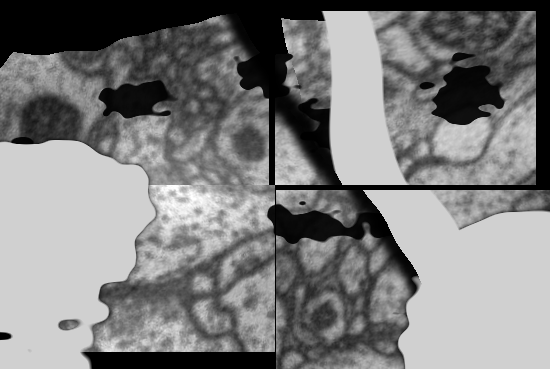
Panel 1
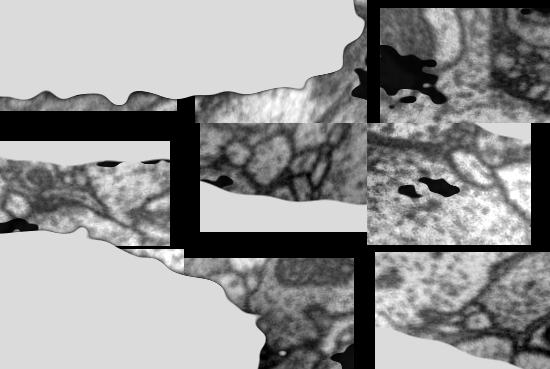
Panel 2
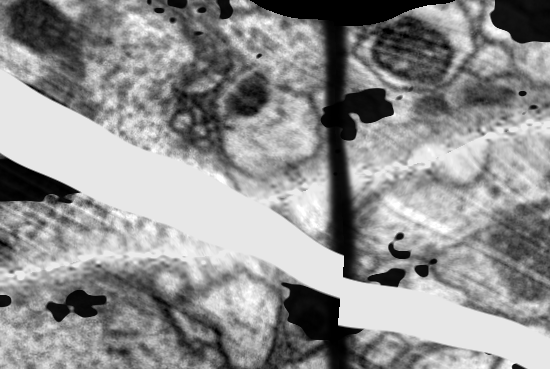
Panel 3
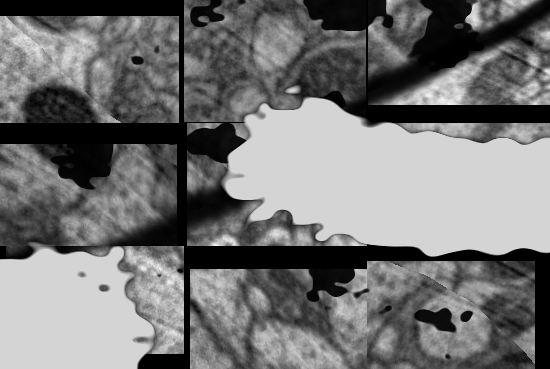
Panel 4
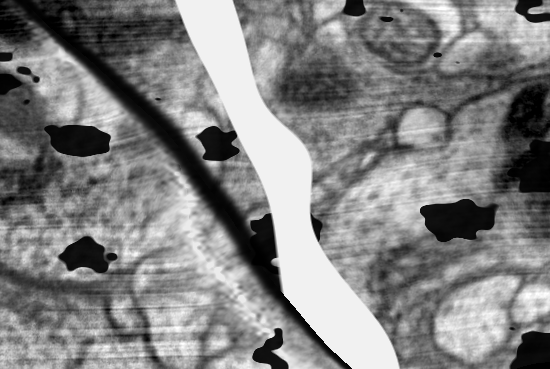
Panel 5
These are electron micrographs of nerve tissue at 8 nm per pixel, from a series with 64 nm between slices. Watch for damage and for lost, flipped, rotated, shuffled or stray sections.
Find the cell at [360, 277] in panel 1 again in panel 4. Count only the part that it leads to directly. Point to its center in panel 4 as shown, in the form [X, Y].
[304, 237]

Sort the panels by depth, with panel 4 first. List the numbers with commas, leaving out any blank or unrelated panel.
4, 2, 5, 1, 3

